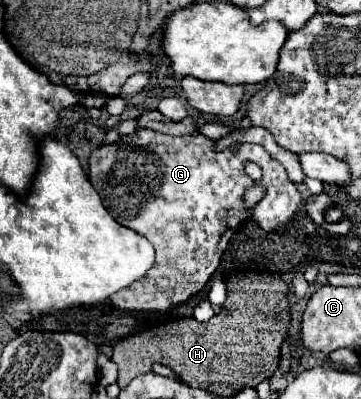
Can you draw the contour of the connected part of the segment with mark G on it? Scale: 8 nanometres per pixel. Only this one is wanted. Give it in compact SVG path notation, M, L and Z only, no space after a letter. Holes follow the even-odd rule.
M138 129L132 135L120 137L112 145L102 145L92 151L90 165L88 165L88 179L102 197L104 207L112 213L112 217L122 223L124 227L140 233L146 237L156 249L156 263L144 275L144 279L132 283L132 287L112 295L110 305L120 311L166 311L184 303L194 293L202 291L210 281L212 273L218 269L224 249L232 233L238 229L242 221L256 221L264 231L274 231L278 225L288 223L294 217L296 209L302 205L302 195L298 193L296 185L288 179L286 169L272 159L262 145L252 143L236 143L238 151L214 151L212 141L204 135L182 135L172 137L150 129ZM244 163L256 163L262 169L260 181L254 181L246 175ZM250 185L264 185L266 197L252 209L244 209L244 191ZM124 295L148 295L148 299L124 299Z

